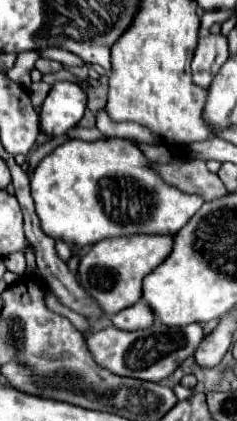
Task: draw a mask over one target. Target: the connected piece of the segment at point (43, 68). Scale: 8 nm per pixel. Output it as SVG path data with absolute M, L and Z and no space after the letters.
M39 58L34 66L38 69L43 75L48 73L55 73L55 71L59 71L59 69L63 69L63 65L61 63L57 63L57 61Z

